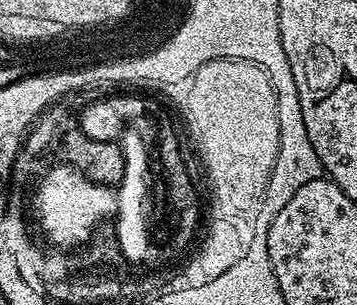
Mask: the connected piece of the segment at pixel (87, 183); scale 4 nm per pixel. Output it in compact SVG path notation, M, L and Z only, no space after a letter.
M55 166L52 173L44 177L38 206L34 209L44 234L59 248L70 249L89 240L93 226L106 217L106 201L110 199L108 189L101 188L88 176L71 166Z

